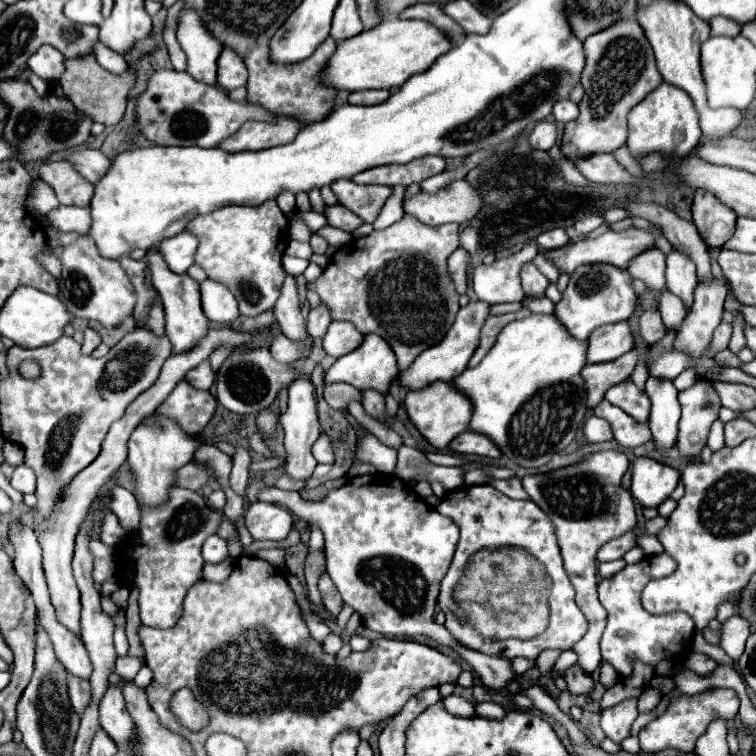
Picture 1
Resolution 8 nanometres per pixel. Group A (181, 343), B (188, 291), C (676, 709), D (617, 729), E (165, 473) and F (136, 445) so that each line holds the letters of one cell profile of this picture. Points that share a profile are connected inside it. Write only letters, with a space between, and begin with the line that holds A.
A B
C
D
E F

